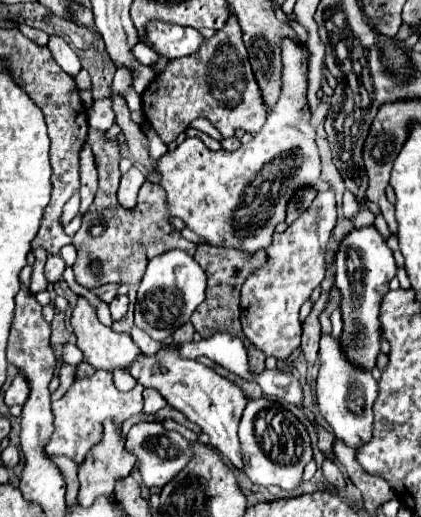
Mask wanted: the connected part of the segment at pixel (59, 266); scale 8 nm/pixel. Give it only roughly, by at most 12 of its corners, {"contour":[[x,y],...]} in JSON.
{"contour":[[47,254],[45,276],[59,282],[65,270],[63,258]]}

